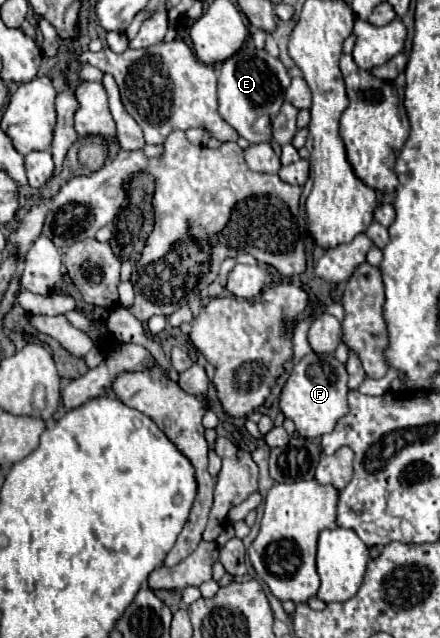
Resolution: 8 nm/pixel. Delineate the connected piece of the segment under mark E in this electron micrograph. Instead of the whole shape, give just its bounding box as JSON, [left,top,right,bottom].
[218,44,290,144]

